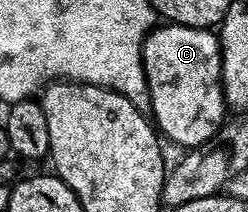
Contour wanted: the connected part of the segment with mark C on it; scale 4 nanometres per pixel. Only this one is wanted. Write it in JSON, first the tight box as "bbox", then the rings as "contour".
{"bbox":[141,22,226,150],"contour":[[[172,22],[162,25],[150,31],[141,47],[153,107],[151,120],[166,141],[178,144],[181,150],[192,150],[208,144],[226,119],[225,91],[221,85],[221,41],[218,33],[208,28],[188,28]]]}

